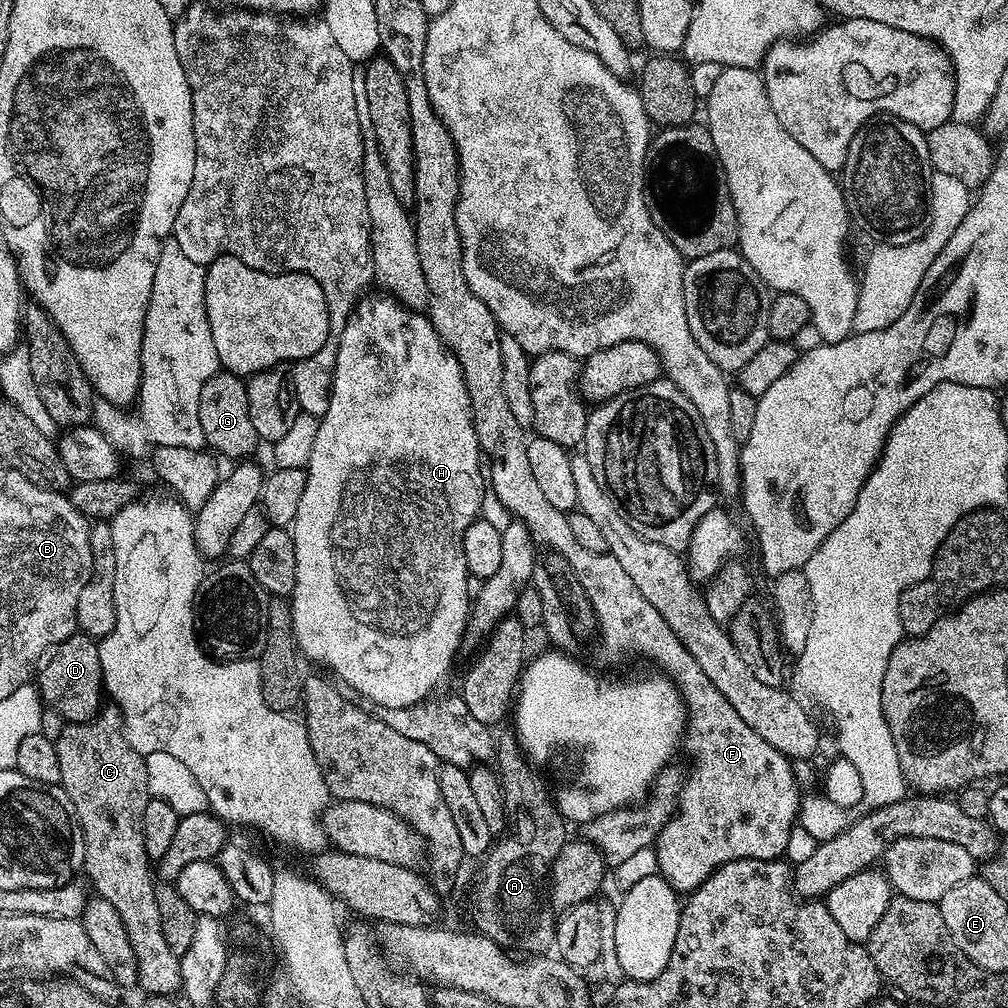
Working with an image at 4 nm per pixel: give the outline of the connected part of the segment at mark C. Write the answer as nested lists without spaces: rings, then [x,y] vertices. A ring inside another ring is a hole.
[[[115,706],[101,707],[95,718],[81,724],[65,723],[54,738],[54,743],[56,761],[60,767],[59,785],[66,790],[66,794],[70,794],[70,802],[74,802],[74,810],[78,814],[78,822],[84,835],[83,875],[88,875],[96,883],[95,895],[110,902],[110,906],[118,910],[122,926],[126,926],[126,935],[130,937],[130,946],[134,946],[134,958],[138,962],[136,982],[139,991],[144,991],[148,996],[175,997],[182,988],[180,957],[174,954],[174,950],[170,950],[170,945],[162,934],[162,922],[158,919],[157,885],[152,884],[154,870],[146,854],[142,830],[142,814],[146,814],[150,799],[144,756],[134,750],[125,738],[120,709]]]

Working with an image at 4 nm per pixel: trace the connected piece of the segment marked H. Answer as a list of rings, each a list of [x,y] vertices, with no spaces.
[[[387,294],[372,295],[365,295],[359,300],[352,317],[335,341],[336,361],[332,371],[330,406],[326,406],[326,414],[319,417],[318,434],[314,434],[306,465],[306,488],[302,490],[302,502],[298,502],[298,514],[290,525],[296,559],[296,581],[290,603],[292,632],[303,659],[329,668],[341,685],[349,684],[358,695],[369,700],[369,705],[377,704],[380,710],[387,710],[412,707],[428,700],[436,692],[436,683],[451,668],[460,642],[465,641],[470,611],[470,577],[462,538],[466,534],[466,526],[473,524],[480,515],[486,491],[486,472],[482,467],[480,443],[474,430],[472,407],[460,364],[440,341],[424,312],[414,312]]]

